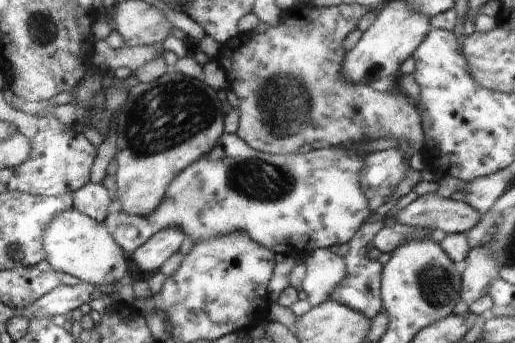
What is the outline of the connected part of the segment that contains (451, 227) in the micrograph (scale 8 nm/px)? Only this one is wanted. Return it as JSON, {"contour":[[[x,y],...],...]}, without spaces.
{"contour":[[[436,192],[418,195],[400,212],[394,222],[428,230],[442,230],[446,234],[470,232],[480,220],[480,212],[464,201],[444,198]]]}

